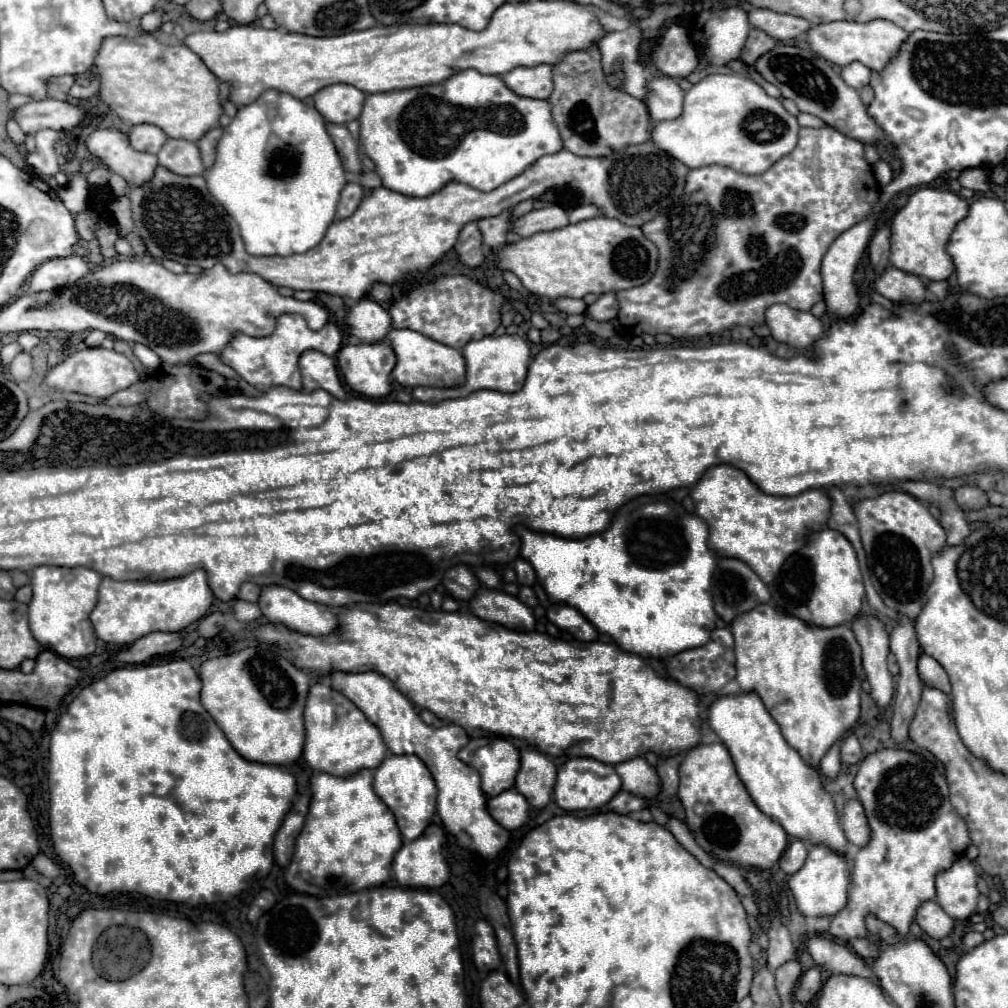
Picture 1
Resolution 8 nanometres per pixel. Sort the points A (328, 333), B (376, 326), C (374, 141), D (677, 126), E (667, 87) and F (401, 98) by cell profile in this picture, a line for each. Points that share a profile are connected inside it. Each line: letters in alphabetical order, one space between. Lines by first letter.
A
B
C F
D
E

